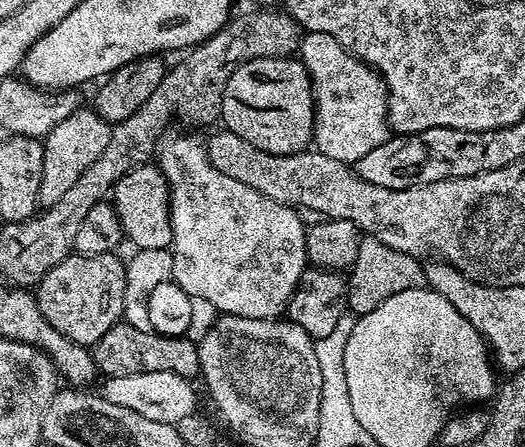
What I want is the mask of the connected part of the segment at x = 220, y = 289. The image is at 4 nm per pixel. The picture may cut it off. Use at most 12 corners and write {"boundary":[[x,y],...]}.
{"boundary":[[188,131],[158,149],[171,280],[220,315],[279,318],[305,222],[222,175]]}

